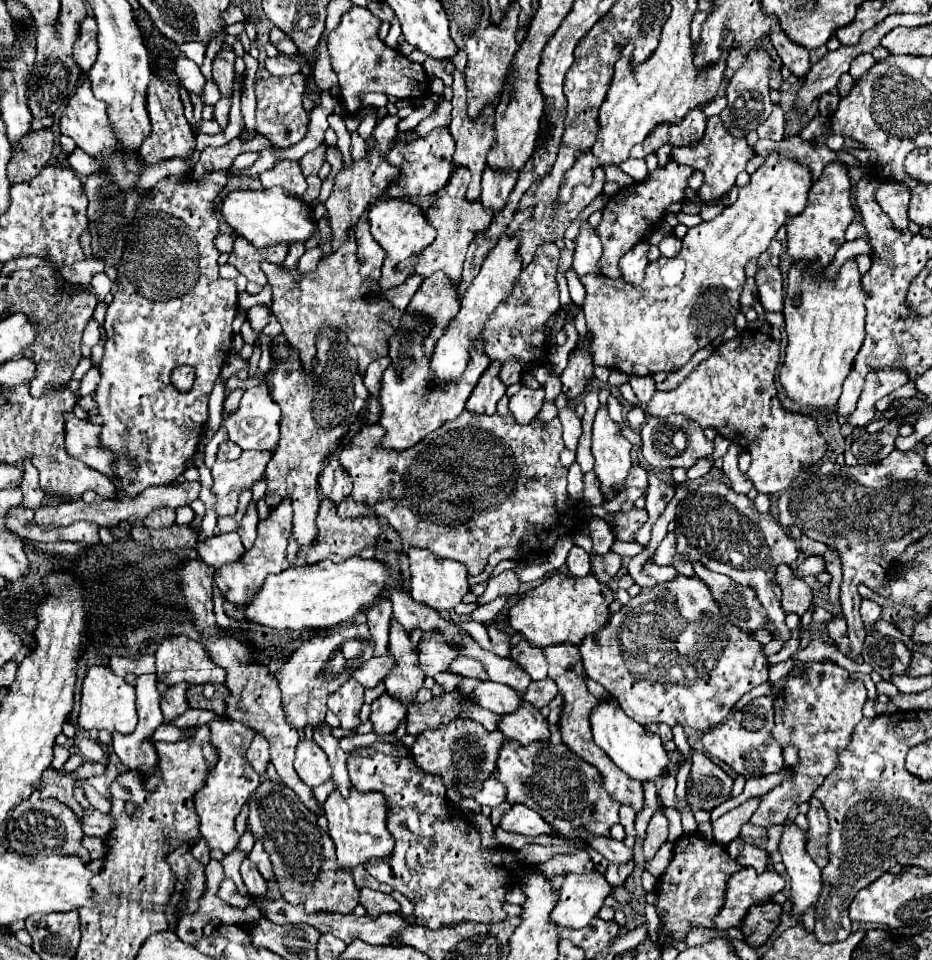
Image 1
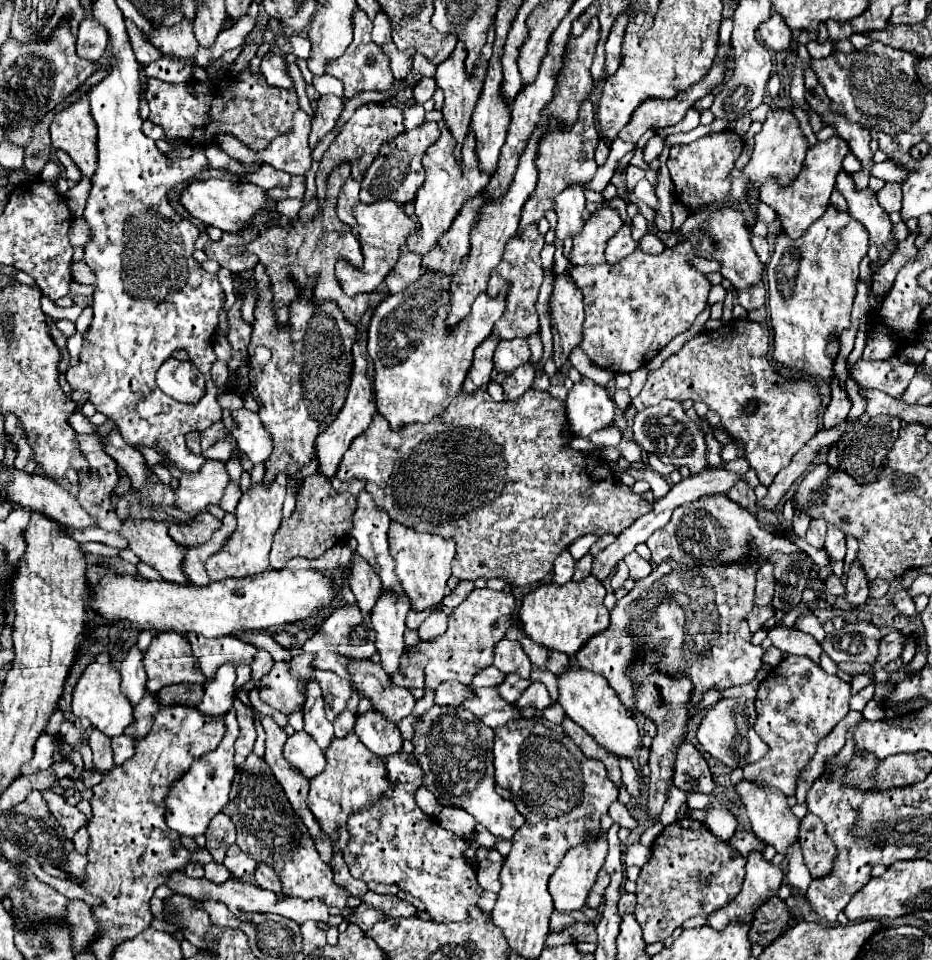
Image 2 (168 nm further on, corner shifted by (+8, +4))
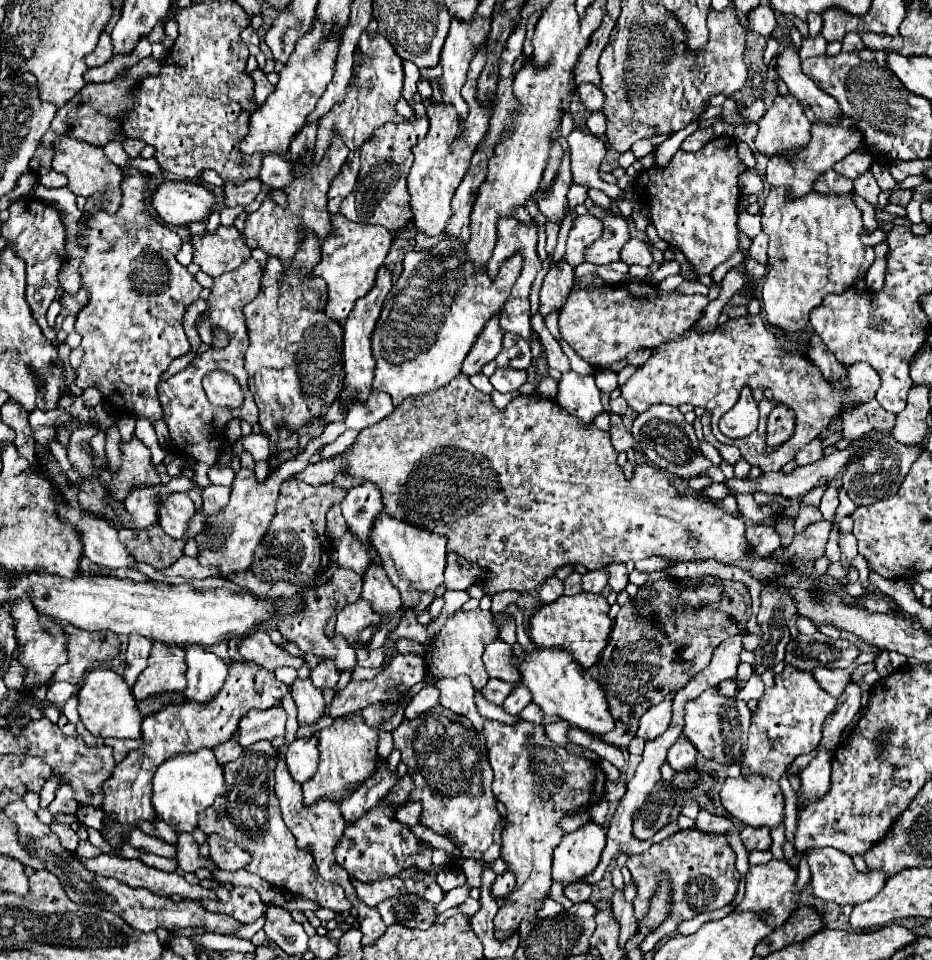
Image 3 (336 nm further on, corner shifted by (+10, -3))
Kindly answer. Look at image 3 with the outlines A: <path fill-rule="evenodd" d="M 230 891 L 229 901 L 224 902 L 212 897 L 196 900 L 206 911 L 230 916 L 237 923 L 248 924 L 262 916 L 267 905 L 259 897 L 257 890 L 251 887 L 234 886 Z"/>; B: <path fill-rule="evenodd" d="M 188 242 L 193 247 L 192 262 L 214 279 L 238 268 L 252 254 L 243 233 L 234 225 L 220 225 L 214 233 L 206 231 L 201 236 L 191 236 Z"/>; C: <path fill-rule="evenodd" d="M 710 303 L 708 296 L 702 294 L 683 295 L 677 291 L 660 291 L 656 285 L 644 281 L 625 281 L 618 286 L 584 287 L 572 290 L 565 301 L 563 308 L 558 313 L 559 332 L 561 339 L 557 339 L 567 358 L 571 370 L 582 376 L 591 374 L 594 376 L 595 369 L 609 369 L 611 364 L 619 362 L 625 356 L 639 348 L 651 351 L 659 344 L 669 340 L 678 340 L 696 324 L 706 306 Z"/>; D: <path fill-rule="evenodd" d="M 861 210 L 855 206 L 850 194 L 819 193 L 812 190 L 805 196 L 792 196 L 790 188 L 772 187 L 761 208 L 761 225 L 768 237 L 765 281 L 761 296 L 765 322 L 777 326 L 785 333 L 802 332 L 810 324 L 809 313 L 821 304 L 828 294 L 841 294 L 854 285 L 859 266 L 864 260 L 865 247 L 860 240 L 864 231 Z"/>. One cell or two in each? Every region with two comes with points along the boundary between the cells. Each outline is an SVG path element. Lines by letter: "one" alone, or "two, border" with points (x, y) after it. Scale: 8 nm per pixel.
A: one
B: one
C: two, border (561, 339), (578, 355), (595, 368)
D: one

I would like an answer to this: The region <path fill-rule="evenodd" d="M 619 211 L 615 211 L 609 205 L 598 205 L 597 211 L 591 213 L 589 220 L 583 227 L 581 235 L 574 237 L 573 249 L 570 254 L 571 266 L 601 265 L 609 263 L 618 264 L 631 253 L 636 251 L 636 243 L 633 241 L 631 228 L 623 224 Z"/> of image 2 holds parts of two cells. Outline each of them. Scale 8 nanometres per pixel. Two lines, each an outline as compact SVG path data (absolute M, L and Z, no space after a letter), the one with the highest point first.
M598 205L583 227L581 235L574 237L570 254L571 266L601 265L606 263L605 249L611 237L622 228L619 211L609 205Z
M622 224L622 228L607 243L605 249L606 263L618 264L635 251L636 243L633 241L631 228L627 224Z

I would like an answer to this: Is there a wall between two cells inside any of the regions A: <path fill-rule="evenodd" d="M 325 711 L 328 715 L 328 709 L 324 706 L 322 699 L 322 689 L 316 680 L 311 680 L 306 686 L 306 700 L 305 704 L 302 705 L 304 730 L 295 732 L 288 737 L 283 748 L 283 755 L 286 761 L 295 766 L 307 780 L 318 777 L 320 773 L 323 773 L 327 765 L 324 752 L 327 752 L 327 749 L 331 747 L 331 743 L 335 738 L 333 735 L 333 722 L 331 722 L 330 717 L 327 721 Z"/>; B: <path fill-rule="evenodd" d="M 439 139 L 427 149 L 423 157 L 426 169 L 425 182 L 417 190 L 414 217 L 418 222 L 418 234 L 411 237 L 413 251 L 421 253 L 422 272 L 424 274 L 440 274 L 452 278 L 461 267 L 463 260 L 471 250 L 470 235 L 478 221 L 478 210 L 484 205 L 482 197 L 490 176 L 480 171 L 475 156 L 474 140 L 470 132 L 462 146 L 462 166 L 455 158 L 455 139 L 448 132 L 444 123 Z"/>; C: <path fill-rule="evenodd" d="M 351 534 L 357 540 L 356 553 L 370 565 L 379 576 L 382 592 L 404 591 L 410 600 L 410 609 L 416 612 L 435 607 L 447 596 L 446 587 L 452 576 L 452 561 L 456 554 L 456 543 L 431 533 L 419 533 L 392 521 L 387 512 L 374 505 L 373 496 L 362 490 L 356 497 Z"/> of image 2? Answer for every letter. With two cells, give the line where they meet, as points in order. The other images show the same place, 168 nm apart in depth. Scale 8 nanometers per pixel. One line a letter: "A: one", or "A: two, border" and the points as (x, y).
A: two, border (303, 730), (314, 741), (324, 751)
B: two, border (481, 194), (474, 196), (461, 209), (446, 233), (438, 241), (439, 244), (421, 255)
C: two, border (392, 521), (387, 529), (388, 551), (395, 564), (394, 573), (399, 582), (399, 587)

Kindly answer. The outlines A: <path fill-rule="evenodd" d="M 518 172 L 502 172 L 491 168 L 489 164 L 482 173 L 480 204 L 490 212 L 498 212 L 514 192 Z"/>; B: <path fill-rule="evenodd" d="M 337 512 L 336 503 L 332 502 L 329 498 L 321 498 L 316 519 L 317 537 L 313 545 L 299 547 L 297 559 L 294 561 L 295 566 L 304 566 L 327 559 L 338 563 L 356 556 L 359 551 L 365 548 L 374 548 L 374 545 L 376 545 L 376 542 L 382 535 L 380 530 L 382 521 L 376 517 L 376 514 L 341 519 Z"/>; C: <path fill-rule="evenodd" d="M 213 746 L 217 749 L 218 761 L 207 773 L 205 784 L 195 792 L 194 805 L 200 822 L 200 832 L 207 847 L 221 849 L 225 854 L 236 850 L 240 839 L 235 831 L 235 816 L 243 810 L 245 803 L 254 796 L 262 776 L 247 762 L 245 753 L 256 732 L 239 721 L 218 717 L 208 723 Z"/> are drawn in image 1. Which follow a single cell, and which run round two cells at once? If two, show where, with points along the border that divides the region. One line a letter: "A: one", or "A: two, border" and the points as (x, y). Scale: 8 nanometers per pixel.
A: one
B: one
C: one

